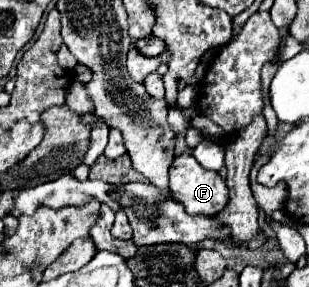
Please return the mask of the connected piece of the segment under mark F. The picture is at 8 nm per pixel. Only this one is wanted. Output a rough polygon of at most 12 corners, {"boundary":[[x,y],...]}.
{"boundary":[[191,154],[175,156],[169,190],[187,214],[219,214],[225,180]]}

